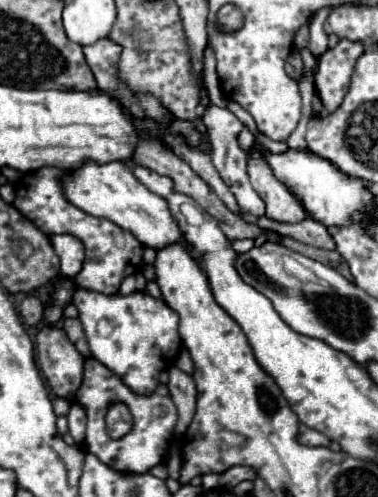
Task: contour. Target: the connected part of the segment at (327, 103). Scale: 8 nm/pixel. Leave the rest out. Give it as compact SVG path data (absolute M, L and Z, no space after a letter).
M340 40L334 48L328 48L318 58L318 70L314 80L318 96L312 98L312 110L316 116L332 114L342 104L354 64L362 56L362 52L362 42Z

